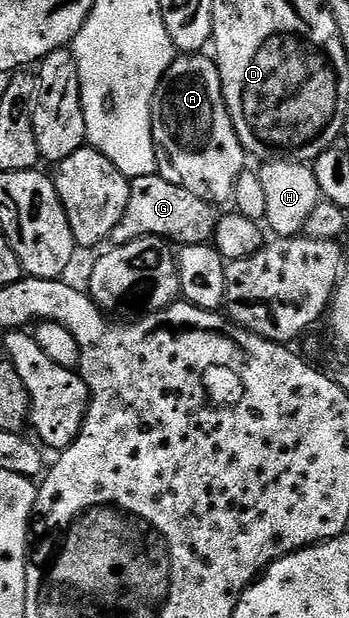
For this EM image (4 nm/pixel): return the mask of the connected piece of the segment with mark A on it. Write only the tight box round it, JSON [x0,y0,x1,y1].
[151,54,247,206]

